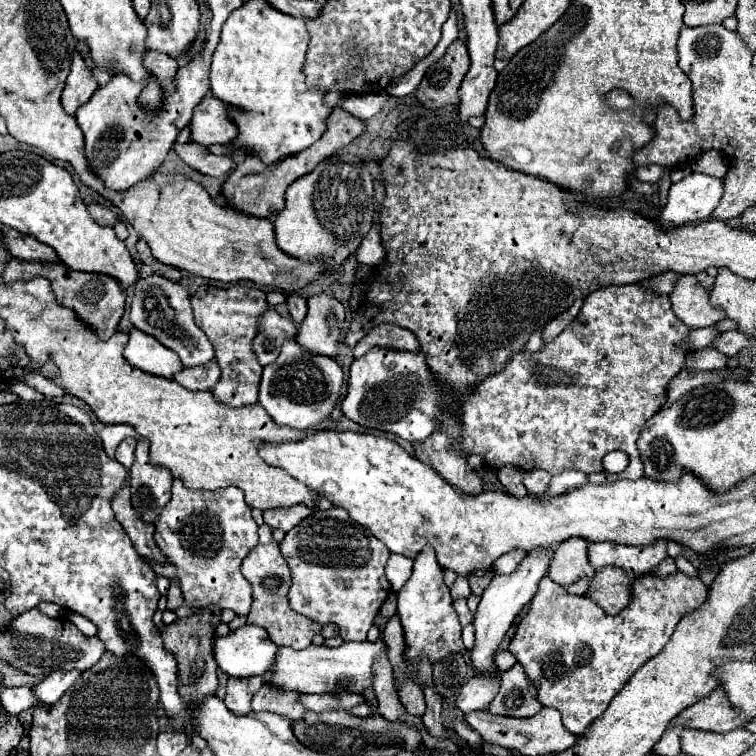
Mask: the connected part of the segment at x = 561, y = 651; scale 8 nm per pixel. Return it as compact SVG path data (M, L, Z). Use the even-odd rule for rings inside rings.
M684 572L668 578L646 574L632 586L628 608L618 616L608 616L592 598L572 596L544 576L508 650L534 682L540 704L558 708L566 730L580 736L604 714L630 676L666 646L680 618L698 608L706 594L708 588L702 580Z

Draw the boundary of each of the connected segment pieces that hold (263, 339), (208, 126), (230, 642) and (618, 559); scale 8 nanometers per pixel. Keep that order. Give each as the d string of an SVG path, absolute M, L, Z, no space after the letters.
M272 306L264 310L264 314L258 320L258 332L254 340L254 352L262 366L272 364L276 356L280 354L280 346L286 340L286 336L294 336L298 330L292 320L280 316Z
M212 94L204 96L196 104L194 116L190 120L190 130L192 130L190 140L200 144L200 146L232 142L236 138L236 134L238 134L238 128L224 114L228 114L228 106L224 106Z
M244 624L226 636L214 636L214 660L234 678L264 676L272 664L278 646L268 640L260 626Z
M656 540L656 544L646 544L644 548L612 544L612 542L596 542L588 546L588 560L592 568L600 570L604 566L620 566L626 572L634 572L636 576L650 572L666 558L666 542Z

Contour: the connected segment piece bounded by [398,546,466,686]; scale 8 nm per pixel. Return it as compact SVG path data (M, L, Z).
M426 546L420 556L414 560L414 572L410 580L398 592L398 616L404 630L404 644L406 644L406 666L408 676L414 684L422 686L418 678L418 660L426 658L430 664L436 664L452 654L466 654L462 644L462 626L458 622L456 610L452 606L450 588L442 580L442 568L436 562L436 554L430 546Z

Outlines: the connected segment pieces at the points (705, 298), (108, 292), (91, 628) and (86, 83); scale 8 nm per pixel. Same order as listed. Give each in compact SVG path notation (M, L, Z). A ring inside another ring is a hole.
M680 276L674 292L670 294L674 314L688 328L708 328L724 320L724 312L720 308L712 308L710 290L706 290L694 276Z
M10 258L6 264L6 270L2 274L4 282L12 280L32 280L32 278L46 278L52 284L52 292L58 300L58 304L74 310L78 320L82 320L86 326L92 326L92 330L98 334L100 340L108 340L116 330L118 322L124 314L126 306L126 292L116 284L116 280L104 276L104 274L84 274L78 270L68 268L66 264L28 264L26 260Z
M72 614L70 620L72 620L86 636L96 636L96 626L94 626L88 618L84 618L84 616L80 616L80 614Z
M74 52L70 74L66 78L66 88L62 92L62 106L68 114L74 114L90 96L98 90L98 84L92 76L92 70L86 66L80 52Z

